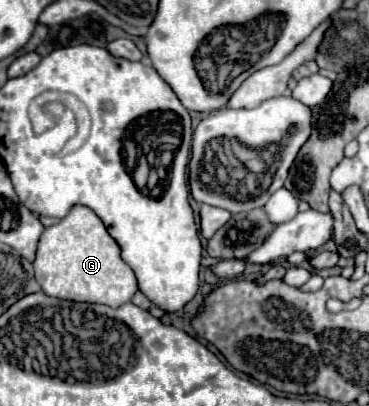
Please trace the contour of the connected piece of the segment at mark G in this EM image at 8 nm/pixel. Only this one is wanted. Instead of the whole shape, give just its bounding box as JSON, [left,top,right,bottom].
[33,205,137,309]

